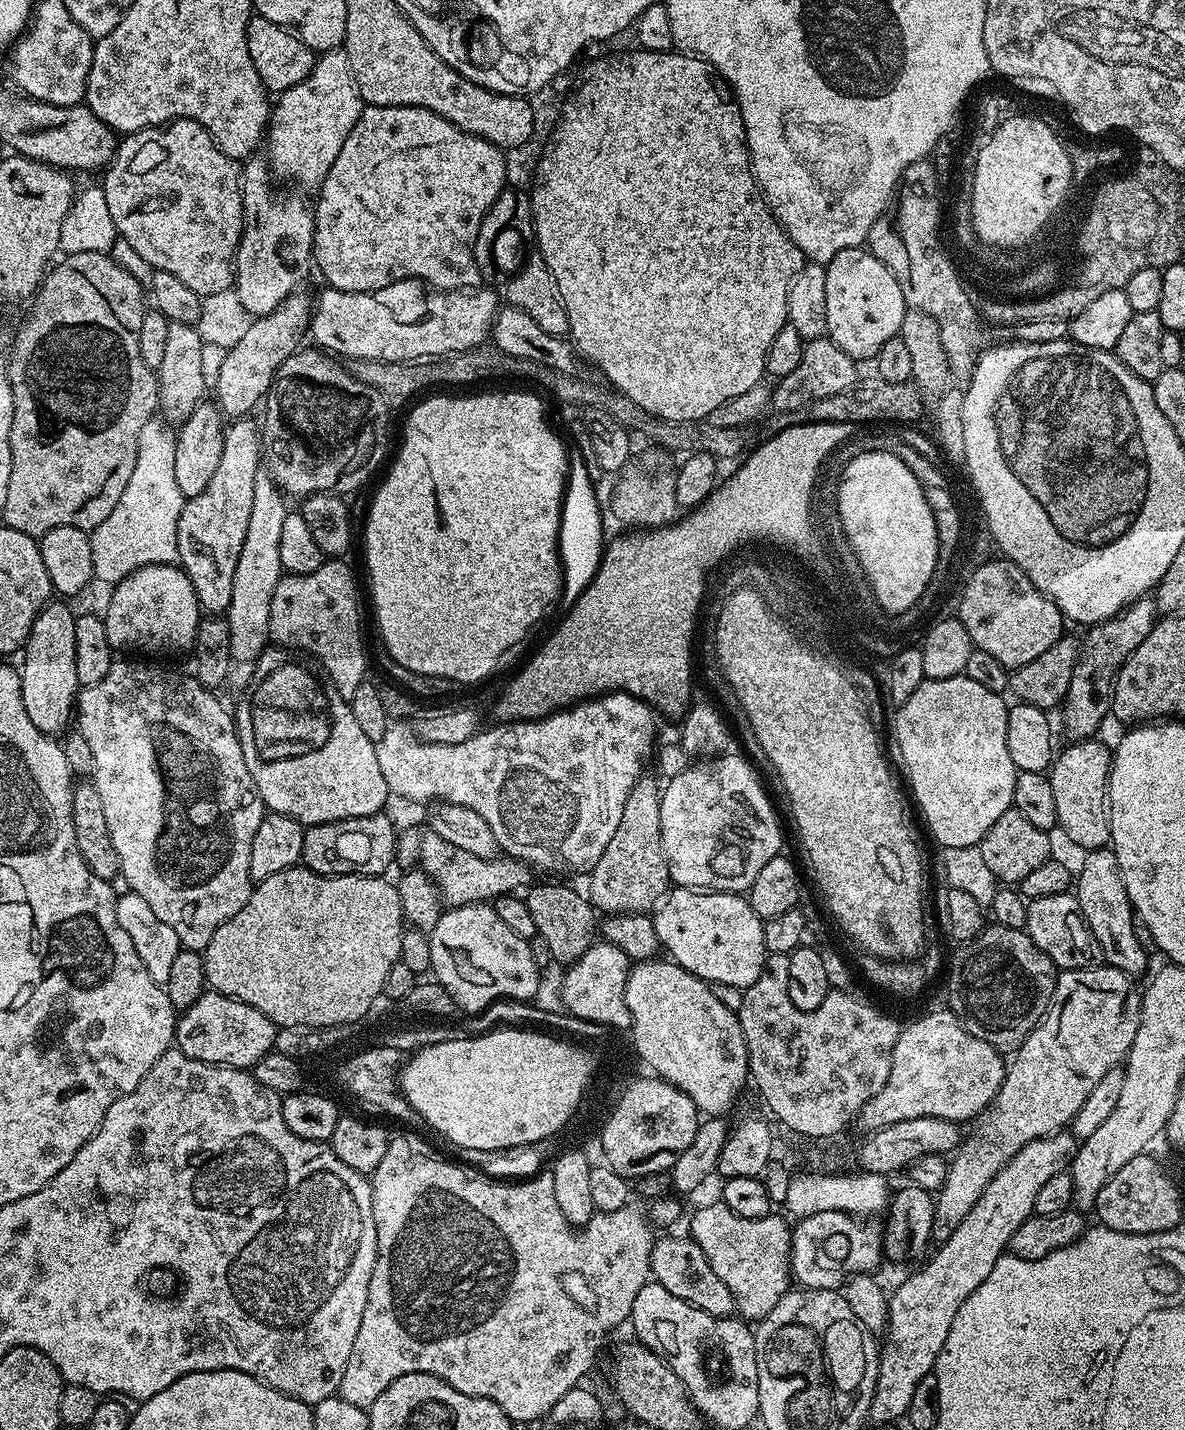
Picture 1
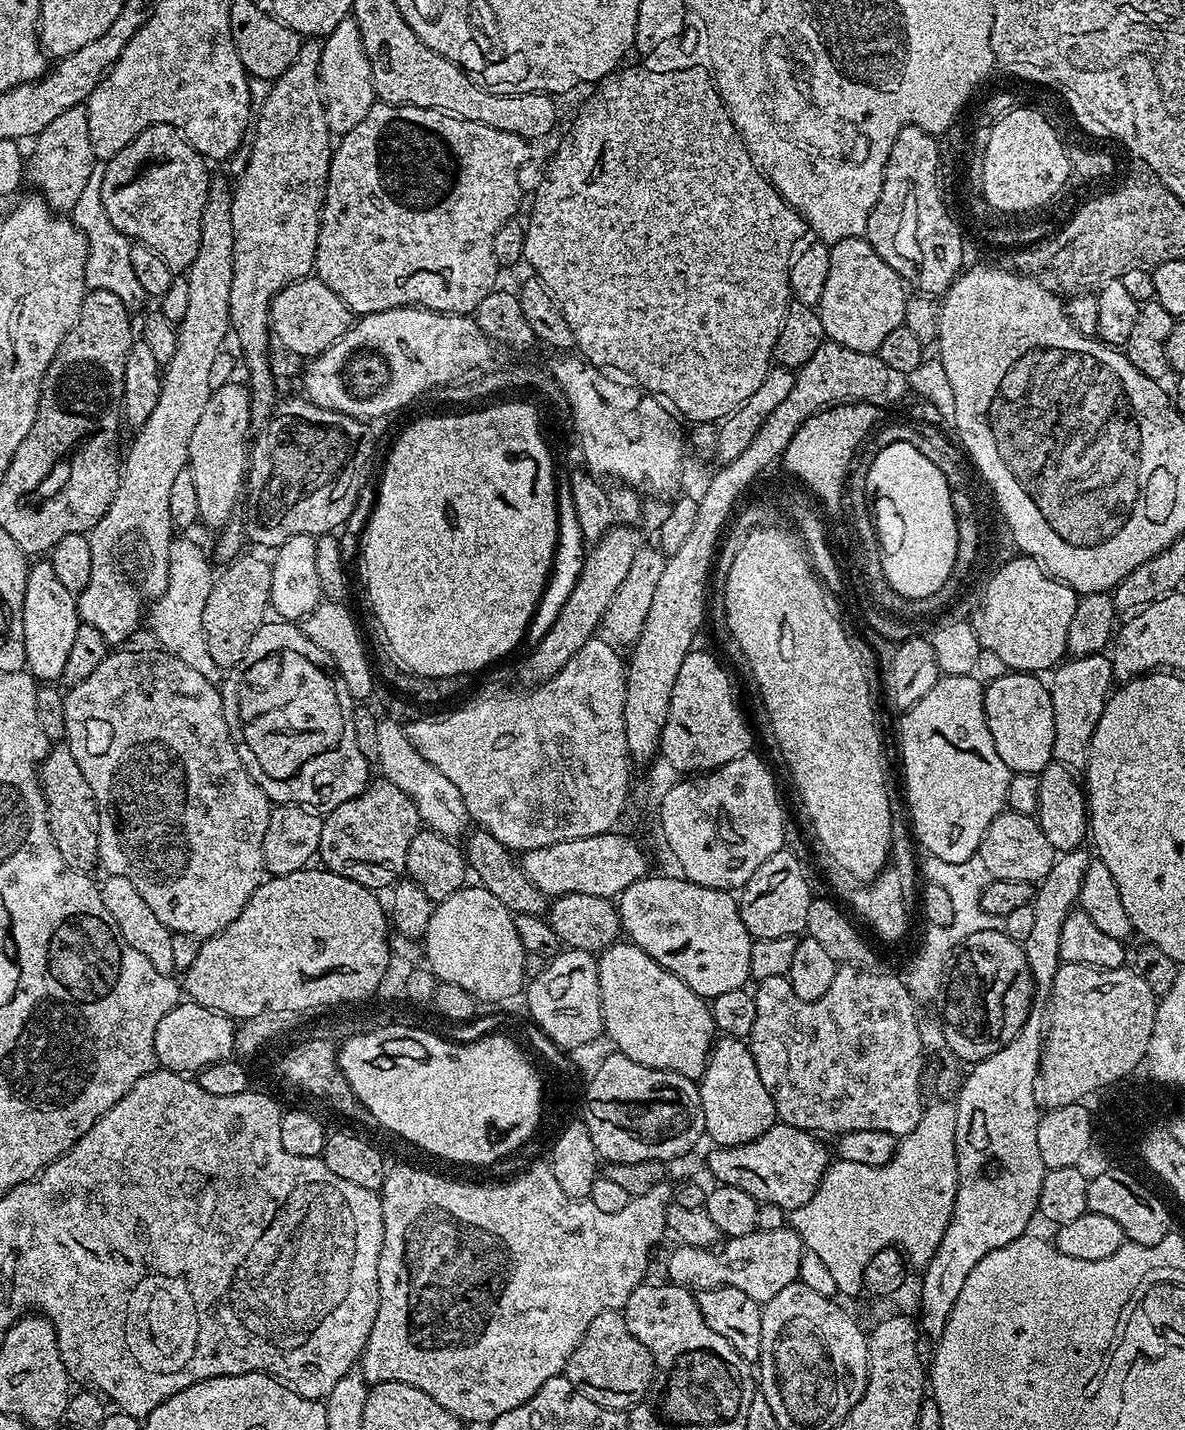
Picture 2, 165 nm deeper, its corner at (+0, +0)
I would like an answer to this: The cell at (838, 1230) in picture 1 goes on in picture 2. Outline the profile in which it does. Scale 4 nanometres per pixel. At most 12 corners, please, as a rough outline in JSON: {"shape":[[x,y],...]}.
{"shape":[[791,1226],[680,1244],[667,1279],[737,1288],[761,1302],[797,1283],[805,1254]]}

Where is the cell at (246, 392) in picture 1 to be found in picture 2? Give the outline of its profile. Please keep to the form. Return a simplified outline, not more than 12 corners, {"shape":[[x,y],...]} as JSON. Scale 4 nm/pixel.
{"shape":[[212,390],[187,471],[199,523],[221,529],[246,488],[252,399]]}

